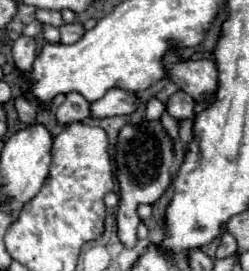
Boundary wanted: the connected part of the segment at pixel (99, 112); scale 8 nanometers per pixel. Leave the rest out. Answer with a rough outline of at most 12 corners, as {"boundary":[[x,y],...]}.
{"boundary":[[112,88],[90,104],[92,118],[132,114],[136,96]]}

